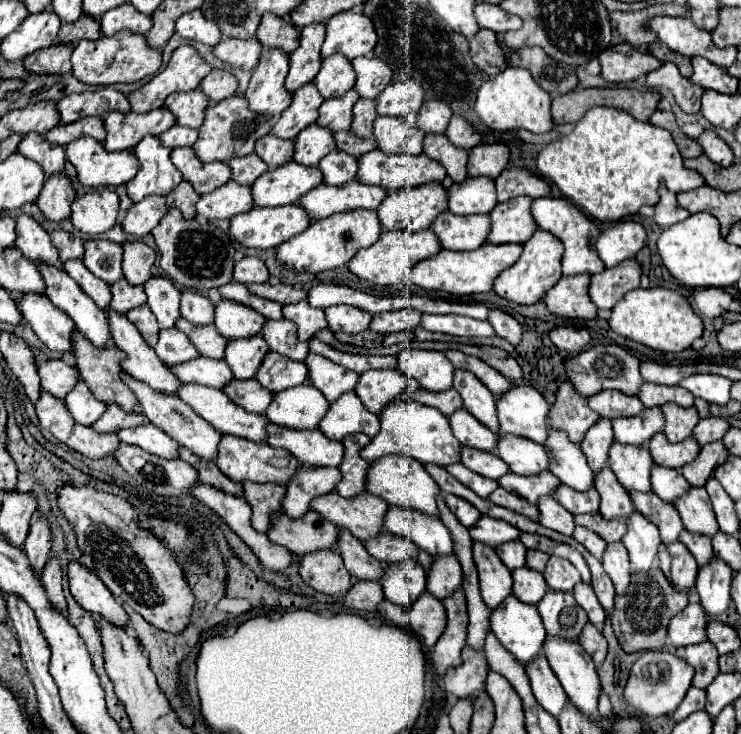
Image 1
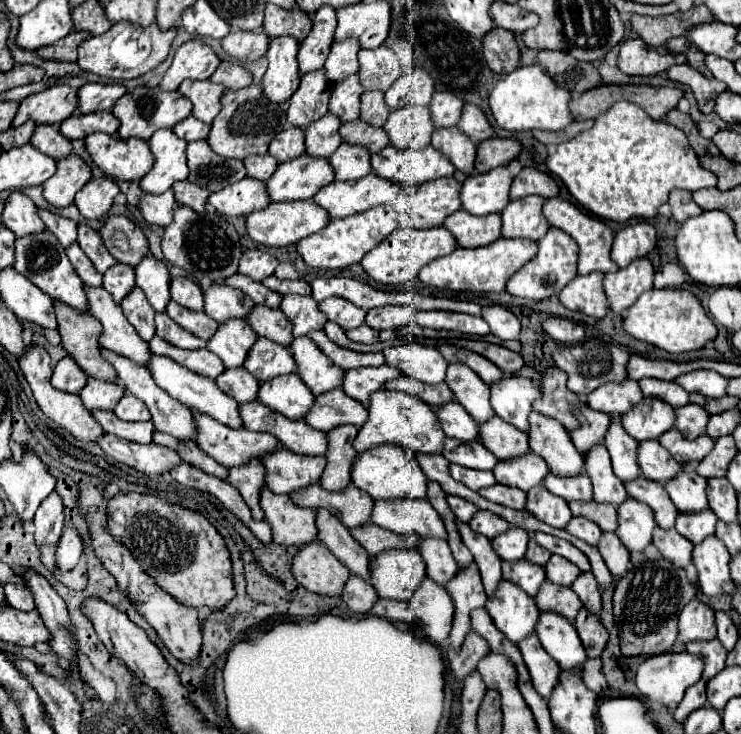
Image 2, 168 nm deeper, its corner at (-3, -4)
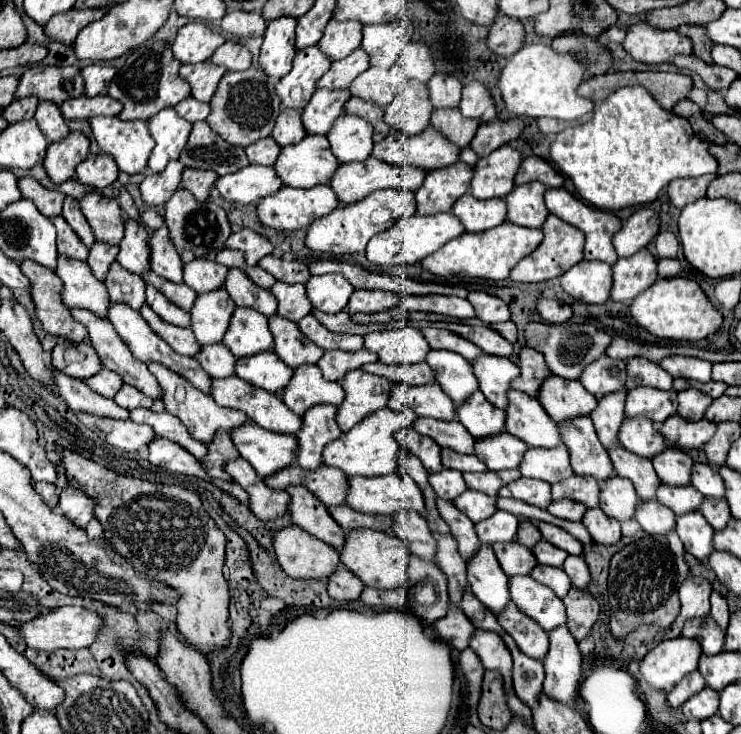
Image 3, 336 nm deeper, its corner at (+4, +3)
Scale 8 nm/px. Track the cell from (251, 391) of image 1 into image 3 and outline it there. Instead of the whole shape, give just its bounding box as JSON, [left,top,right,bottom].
[196,343,236,377]

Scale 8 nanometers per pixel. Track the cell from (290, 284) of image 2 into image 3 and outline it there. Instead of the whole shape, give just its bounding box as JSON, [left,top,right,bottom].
[258,255,310,283]

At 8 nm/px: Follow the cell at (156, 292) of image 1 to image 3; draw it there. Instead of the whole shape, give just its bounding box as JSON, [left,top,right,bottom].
[116,219,150,275]

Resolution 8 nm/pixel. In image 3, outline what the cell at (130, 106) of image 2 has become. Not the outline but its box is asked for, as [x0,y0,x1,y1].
[108,37,190,121]

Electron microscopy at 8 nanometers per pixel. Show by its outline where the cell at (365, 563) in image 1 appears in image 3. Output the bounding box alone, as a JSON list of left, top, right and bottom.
[286,485,344,551]

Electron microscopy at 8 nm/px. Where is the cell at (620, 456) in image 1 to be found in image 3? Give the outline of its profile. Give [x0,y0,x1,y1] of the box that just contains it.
[590,389,626,449]

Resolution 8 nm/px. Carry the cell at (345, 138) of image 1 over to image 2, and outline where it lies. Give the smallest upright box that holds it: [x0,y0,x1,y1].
[339,120,389,154]

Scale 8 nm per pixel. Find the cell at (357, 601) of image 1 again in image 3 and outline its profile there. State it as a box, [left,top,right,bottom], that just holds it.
[328,569,364,601]

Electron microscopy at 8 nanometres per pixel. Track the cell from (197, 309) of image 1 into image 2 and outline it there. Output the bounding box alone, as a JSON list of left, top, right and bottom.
[171,278,203,312]

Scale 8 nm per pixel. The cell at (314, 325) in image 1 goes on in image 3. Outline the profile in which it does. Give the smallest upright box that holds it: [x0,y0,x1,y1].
[270,281,312,321]

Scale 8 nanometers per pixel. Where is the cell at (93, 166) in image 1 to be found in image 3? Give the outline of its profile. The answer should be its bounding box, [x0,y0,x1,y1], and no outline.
[90,117,154,175]

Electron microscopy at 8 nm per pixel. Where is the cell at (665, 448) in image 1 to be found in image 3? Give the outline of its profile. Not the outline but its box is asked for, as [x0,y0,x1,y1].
[662,415,716,449]

